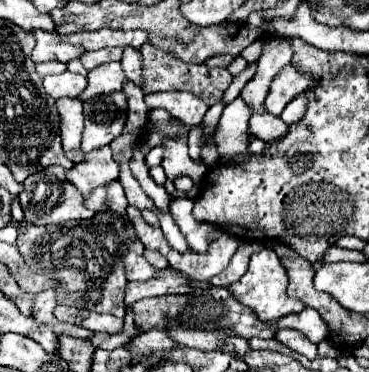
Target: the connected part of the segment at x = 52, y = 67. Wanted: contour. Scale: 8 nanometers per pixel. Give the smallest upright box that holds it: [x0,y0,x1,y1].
[35,61,67,75]

